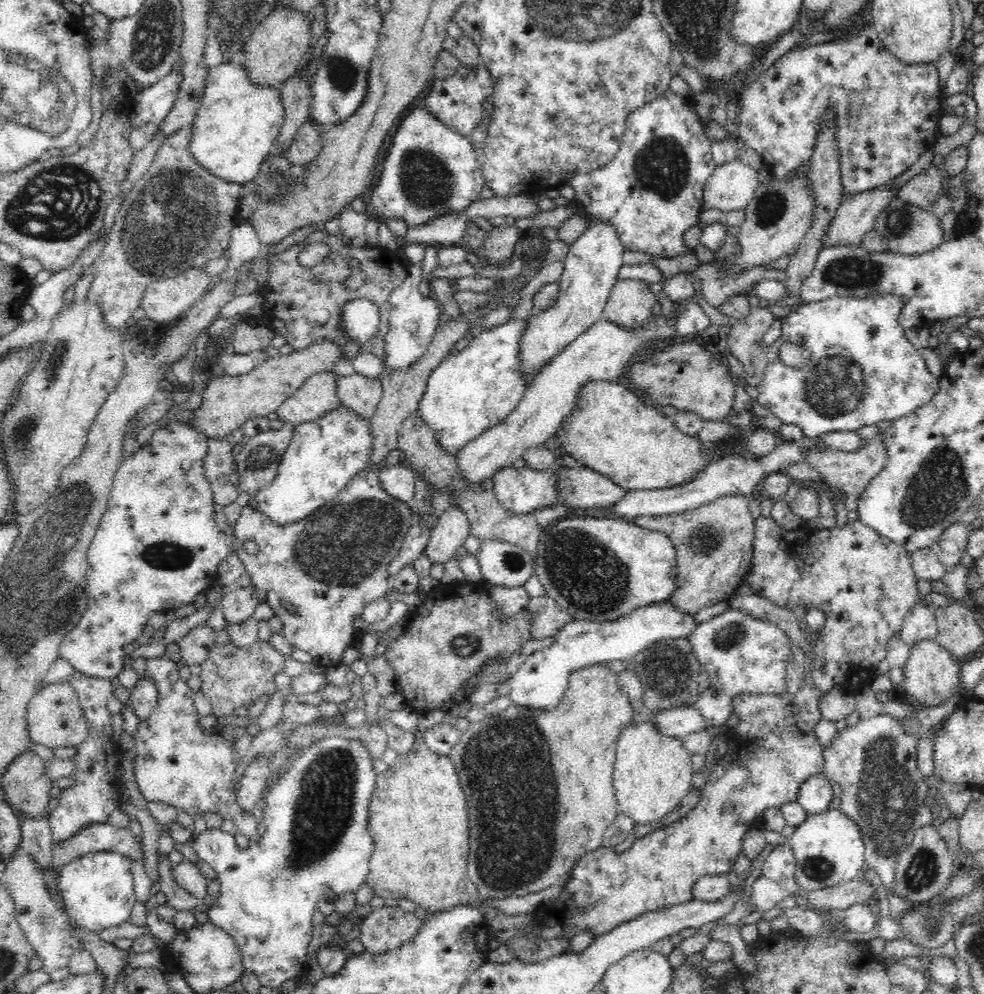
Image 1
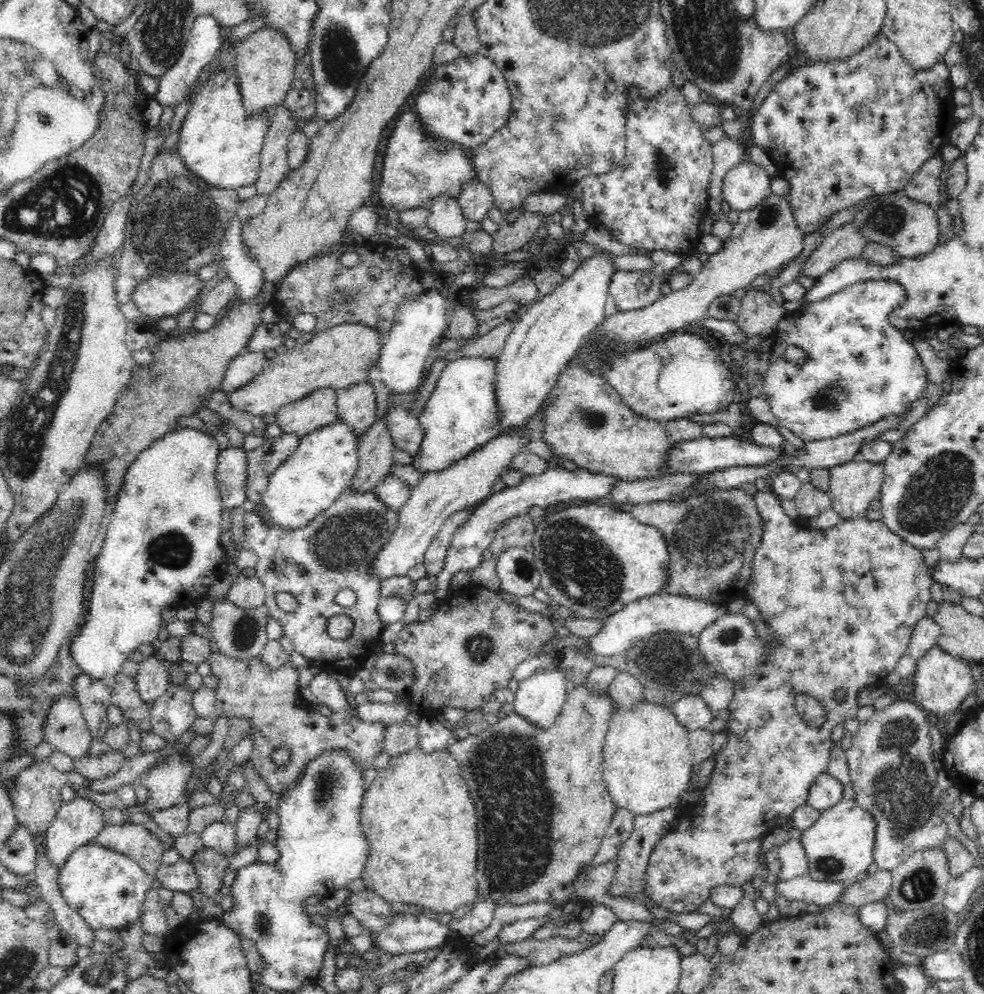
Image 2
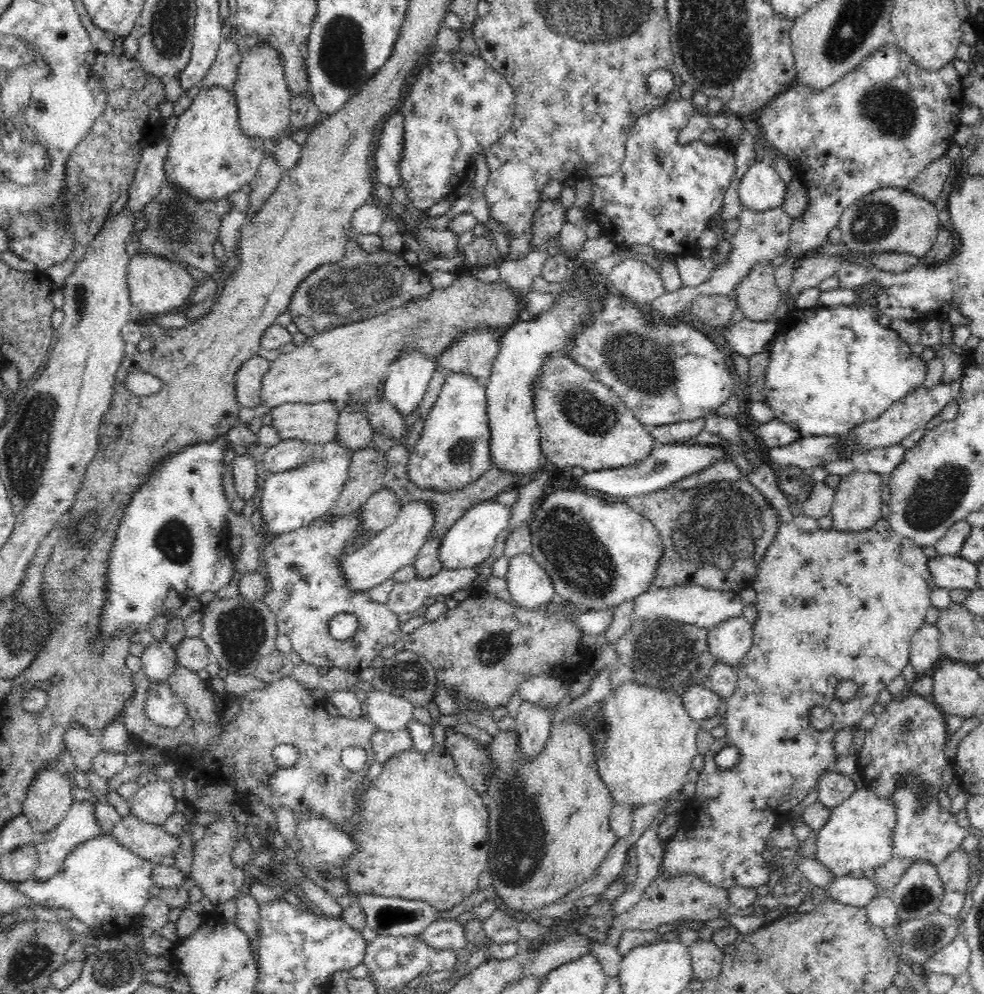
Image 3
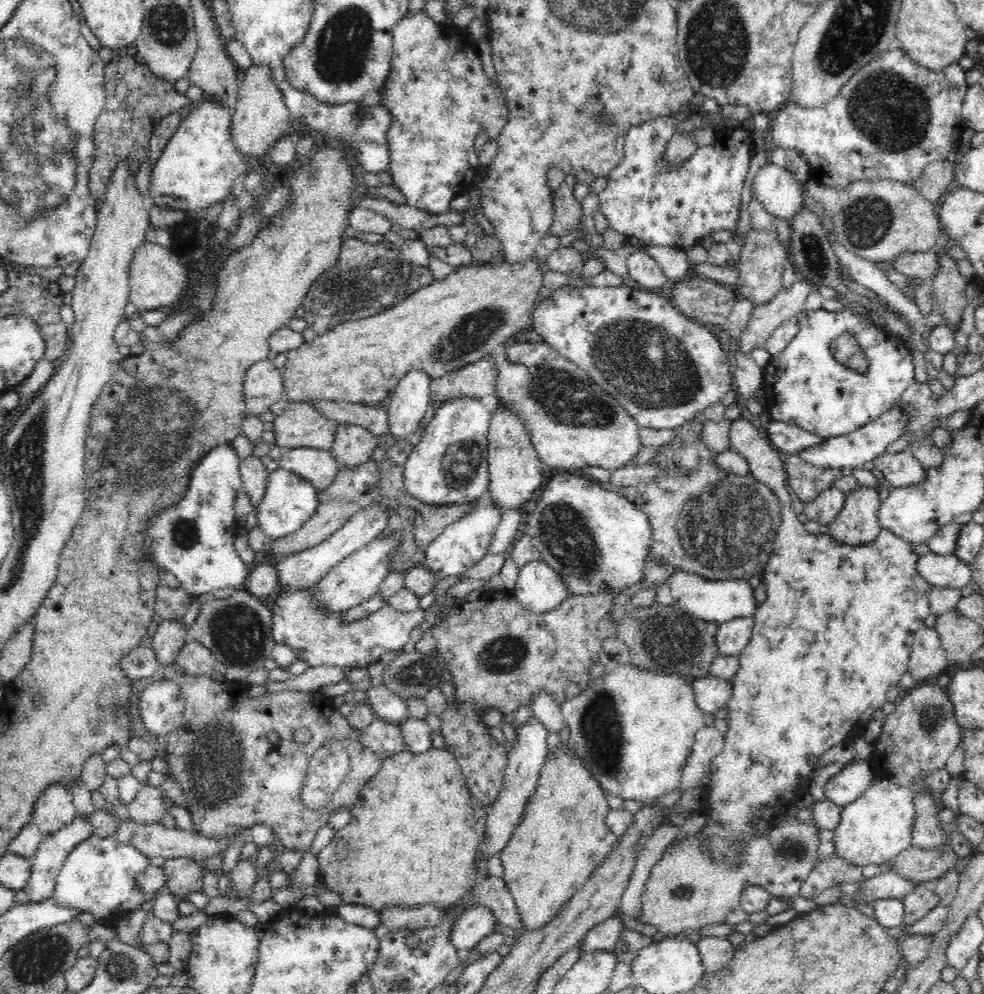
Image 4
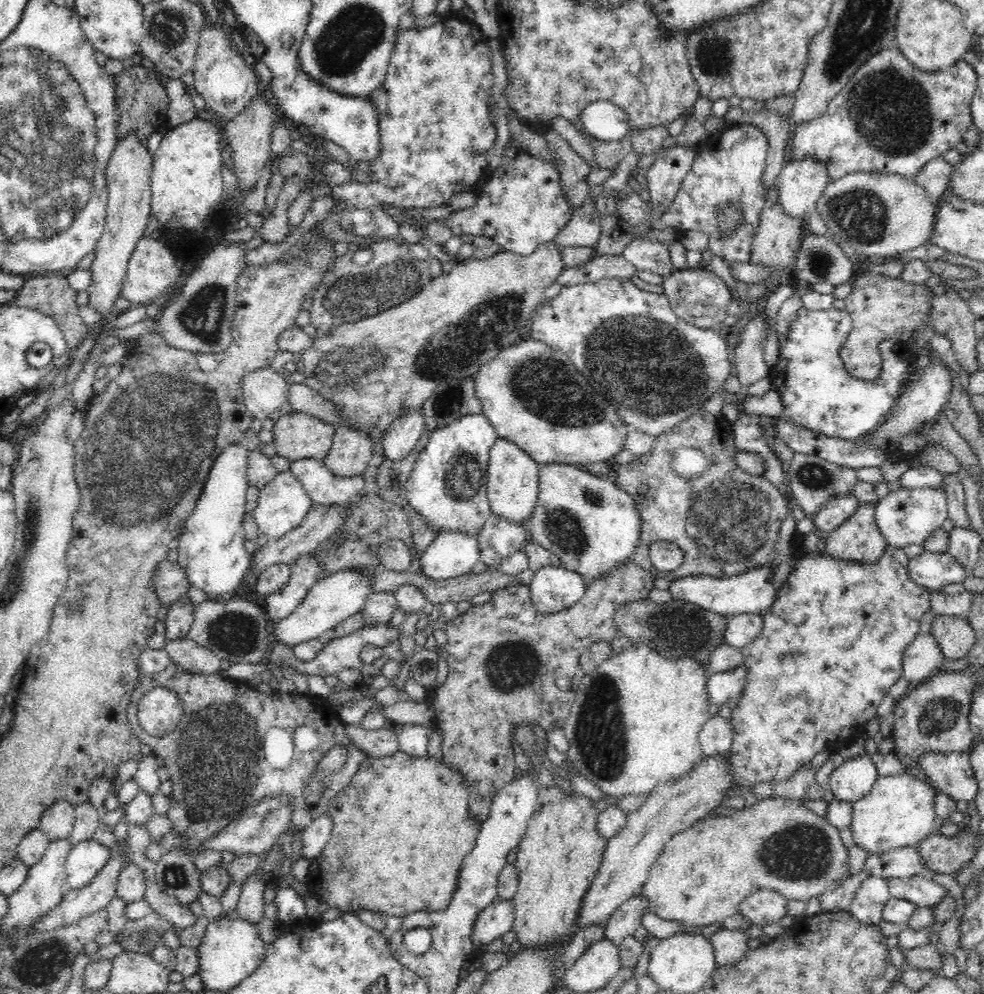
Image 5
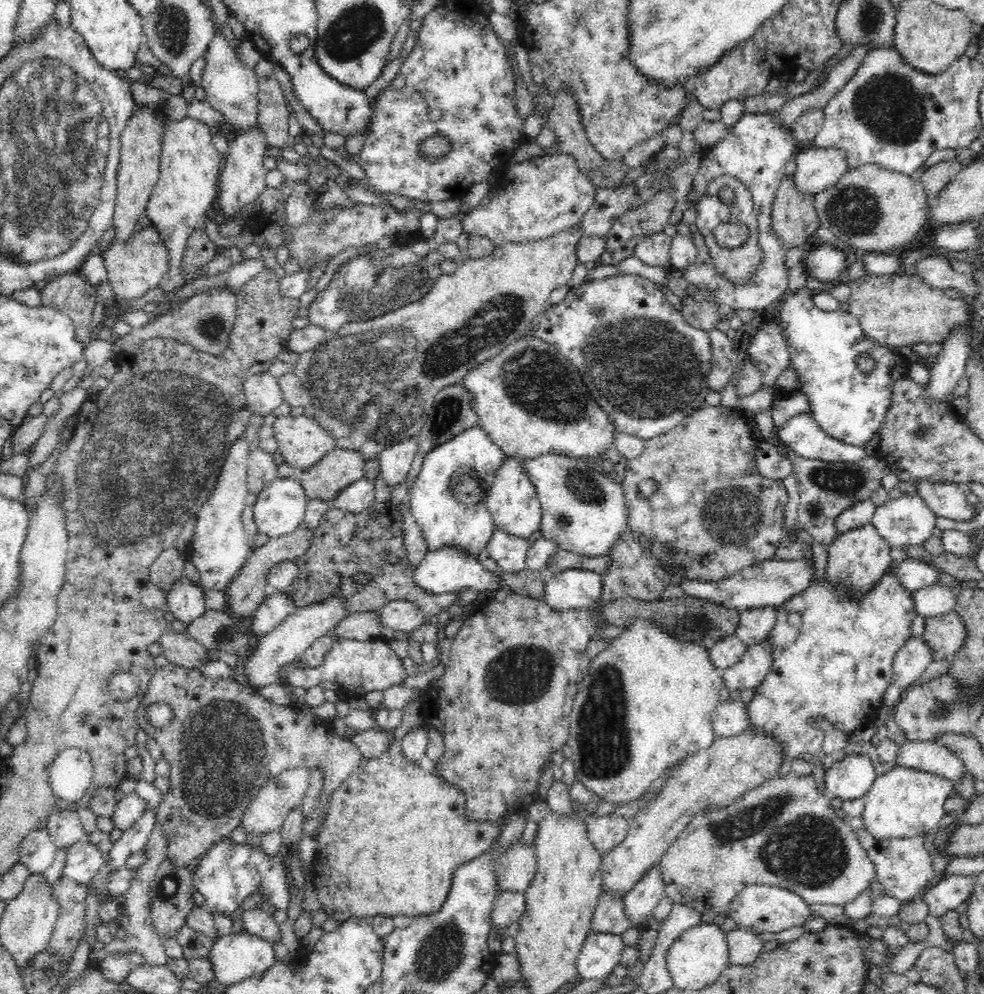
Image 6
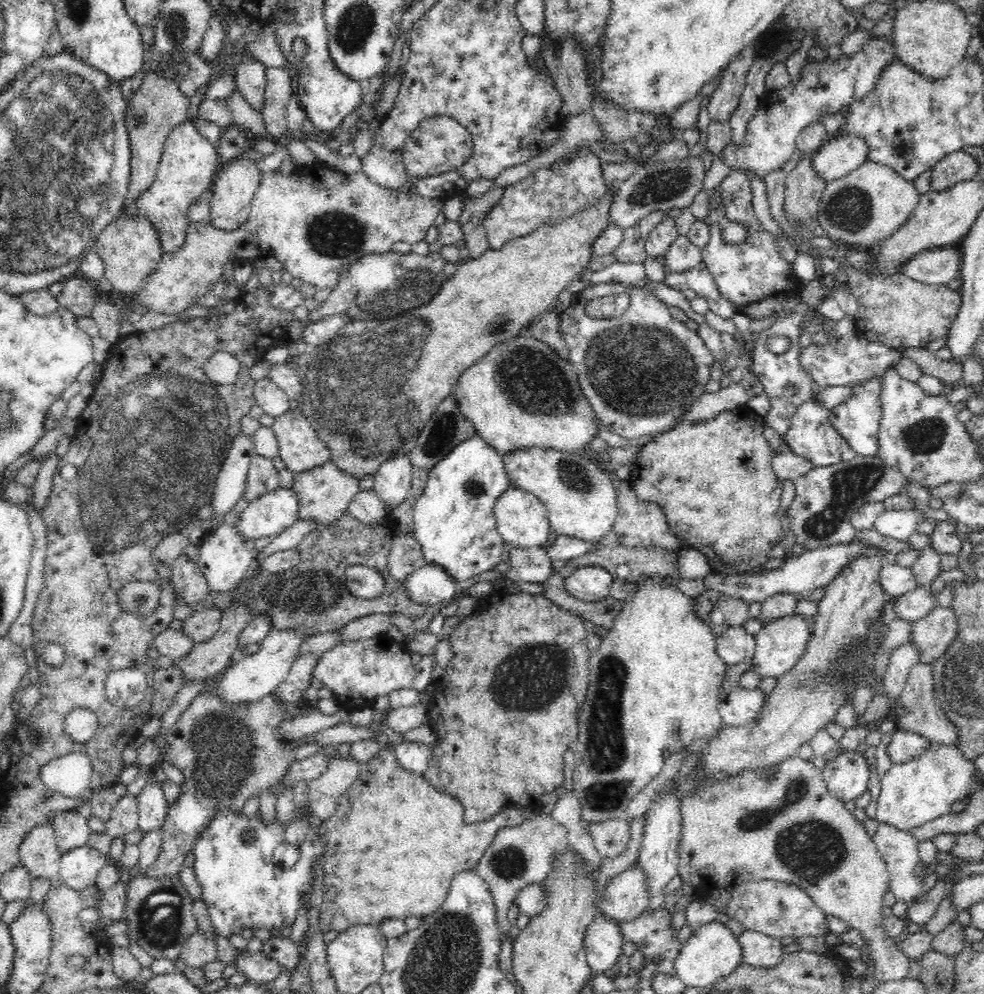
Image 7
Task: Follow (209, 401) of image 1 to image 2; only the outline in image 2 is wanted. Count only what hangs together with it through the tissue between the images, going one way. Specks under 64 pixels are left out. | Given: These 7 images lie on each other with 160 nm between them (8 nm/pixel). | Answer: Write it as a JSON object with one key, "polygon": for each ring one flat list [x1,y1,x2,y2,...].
{"polygon":[[342,324,327,329,316,336,312,336,306,344,296,345,294,348,279,350,271,359,267,359,263,369,248,384,244,384,227,393,229,403,234,408,239,408,244,412,250,412,256,416,266,416,266,414,276,414,279,408,285,404,290,404,303,396,309,395,313,390,321,388,334,388,336,390,349,387,364,381,369,381,369,370,379,360,384,336,378,334,378,329,372,329,360,324]]}

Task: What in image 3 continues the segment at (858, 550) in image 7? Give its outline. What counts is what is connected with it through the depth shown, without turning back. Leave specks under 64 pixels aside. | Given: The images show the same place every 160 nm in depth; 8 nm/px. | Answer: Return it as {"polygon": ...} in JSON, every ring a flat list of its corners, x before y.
{"polygon":[[680,584,678,586,674,586,672,588,652,588,648,590,648,592,642,593,638,598,634,600,634,614,633,614,633,622,642,622,642,620,658,620,658,618,665,618,666,620,673,620,674,622,681,622,682,624,692,624,697,626,698,628,707,628,711,629,715,626,718,626,721,622,728,620,730,618,738,617,742,614,742,610,744,610,744,604,742,603,742,599,738,592,734,592,733,590,724,590,724,592,718,589,710,589,710,588,702,588,696,584]]}

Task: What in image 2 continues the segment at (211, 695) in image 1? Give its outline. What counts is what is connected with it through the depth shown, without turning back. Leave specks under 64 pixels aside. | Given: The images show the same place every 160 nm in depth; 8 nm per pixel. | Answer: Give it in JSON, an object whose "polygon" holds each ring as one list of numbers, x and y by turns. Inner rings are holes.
{"polygon":[[220,651,212,653,207,662,212,667,211,674,220,681,215,689,215,715,245,717,251,721,257,739,249,760,275,797,282,796,288,788,294,788,304,766,322,751,340,747,350,753,350,758,362,771,370,768,383,752,386,725,360,720,354,711,338,712,330,719,321,716,316,706,310,706,300,698,298,690,302,685,298,681,296,666,288,663,278,670,271,670,259,656,252,660,239,660],[282,746,289,748,290,762,284,768,278,768,272,754]]}

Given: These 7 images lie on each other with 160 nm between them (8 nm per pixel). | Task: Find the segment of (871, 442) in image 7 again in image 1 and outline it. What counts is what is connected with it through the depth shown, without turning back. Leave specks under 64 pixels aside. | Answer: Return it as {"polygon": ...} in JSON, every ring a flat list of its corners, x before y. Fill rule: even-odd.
{"polygon":[[884,294,870,298,840,298,814,301,800,305,785,318,781,318,782,333,766,347,767,364,764,380,757,386,757,401,770,409,784,424,796,424,804,437,819,437,825,432,855,431,863,426,909,415,930,402,938,392,939,378,934,377,917,349,905,335,900,324,904,308,901,296],[792,342,810,350,810,362,802,369,786,365,778,357,782,344]]}

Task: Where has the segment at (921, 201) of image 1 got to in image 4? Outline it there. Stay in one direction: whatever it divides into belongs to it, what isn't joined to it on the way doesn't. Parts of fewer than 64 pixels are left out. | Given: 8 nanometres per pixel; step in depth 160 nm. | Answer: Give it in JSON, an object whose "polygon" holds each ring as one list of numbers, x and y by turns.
{"polygon":[[947,160,936,161,926,166,924,173,913,183,913,186,922,197,935,203,942,198,942,194,946,194,953,180,955,180,955,163]]}

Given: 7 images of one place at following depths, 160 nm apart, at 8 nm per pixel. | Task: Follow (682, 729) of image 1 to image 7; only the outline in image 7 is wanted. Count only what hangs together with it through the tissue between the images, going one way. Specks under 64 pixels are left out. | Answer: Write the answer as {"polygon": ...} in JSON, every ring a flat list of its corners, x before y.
{"polygon":[[799,614,786,616,786,618,778,618,774,622,770,622,761,628,755,634,755,652,752,656,751,665,755,666,752,672,757,672,763,678,780,678,785,672,792,671,794,666,798,664,806,648,812,634,812,620,806,620]]}

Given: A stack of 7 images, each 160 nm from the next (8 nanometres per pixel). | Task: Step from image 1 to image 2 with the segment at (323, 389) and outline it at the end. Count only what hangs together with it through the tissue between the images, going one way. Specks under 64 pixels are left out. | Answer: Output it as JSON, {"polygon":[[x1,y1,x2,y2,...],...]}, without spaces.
{"polygon":[[334,388,313,390,309,395,279,408,275,417,275,422,280,425,283,432,296,433,301,439,310,431,339,419,337,390]]}

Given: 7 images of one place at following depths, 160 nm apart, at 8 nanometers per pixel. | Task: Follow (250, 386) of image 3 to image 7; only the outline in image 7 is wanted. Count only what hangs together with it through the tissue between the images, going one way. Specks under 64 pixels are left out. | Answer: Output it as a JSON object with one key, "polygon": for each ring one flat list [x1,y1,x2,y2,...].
{"polygon":[[268,377,255,381,253,395,256,405,262,408,264,414,277,417,290,408,287,394]]}

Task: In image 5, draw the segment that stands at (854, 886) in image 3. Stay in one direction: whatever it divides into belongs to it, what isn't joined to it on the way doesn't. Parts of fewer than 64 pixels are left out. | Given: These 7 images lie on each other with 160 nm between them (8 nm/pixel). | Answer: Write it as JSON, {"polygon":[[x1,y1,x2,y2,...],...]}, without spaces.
{"polygon":[[922,875,886,879,890,894,894,898,909,900,921,907,932,907,948,894,945,886]]}

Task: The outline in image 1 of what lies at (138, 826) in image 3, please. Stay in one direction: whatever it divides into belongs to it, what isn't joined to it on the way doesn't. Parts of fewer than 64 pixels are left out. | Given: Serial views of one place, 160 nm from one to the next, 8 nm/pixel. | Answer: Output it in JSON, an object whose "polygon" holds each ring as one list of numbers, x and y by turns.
{"polygon":[[110,823,89,824,68,840,53,843,52,862,55,870,81,856,110,851,124,855,129,860,143,860,140,838,134,837,128,828,118,828]]}

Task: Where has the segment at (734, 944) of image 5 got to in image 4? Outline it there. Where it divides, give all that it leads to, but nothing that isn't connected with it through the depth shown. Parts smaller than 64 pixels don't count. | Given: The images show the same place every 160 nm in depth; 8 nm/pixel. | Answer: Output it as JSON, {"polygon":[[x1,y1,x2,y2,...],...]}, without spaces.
{"polygon":[[712,936,701,938,696,942,696,946,705,970,710,972,716,972,726,967,732,960,737,948,728,941,728,938,715,938]]}

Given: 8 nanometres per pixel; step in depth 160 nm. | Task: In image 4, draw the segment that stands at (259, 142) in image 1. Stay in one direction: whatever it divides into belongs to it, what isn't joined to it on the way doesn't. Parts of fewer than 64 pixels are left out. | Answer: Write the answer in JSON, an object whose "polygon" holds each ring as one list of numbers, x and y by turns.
{"polygon":[[204,97,196,103,196,107,191,108,190,113,181,118,177,131,154,164,149,188,150,204,176,211,200,212,226,200,232,194,232,185,246,175,248,160,246,155,238,151,231,137,232,110,212,98]]}

